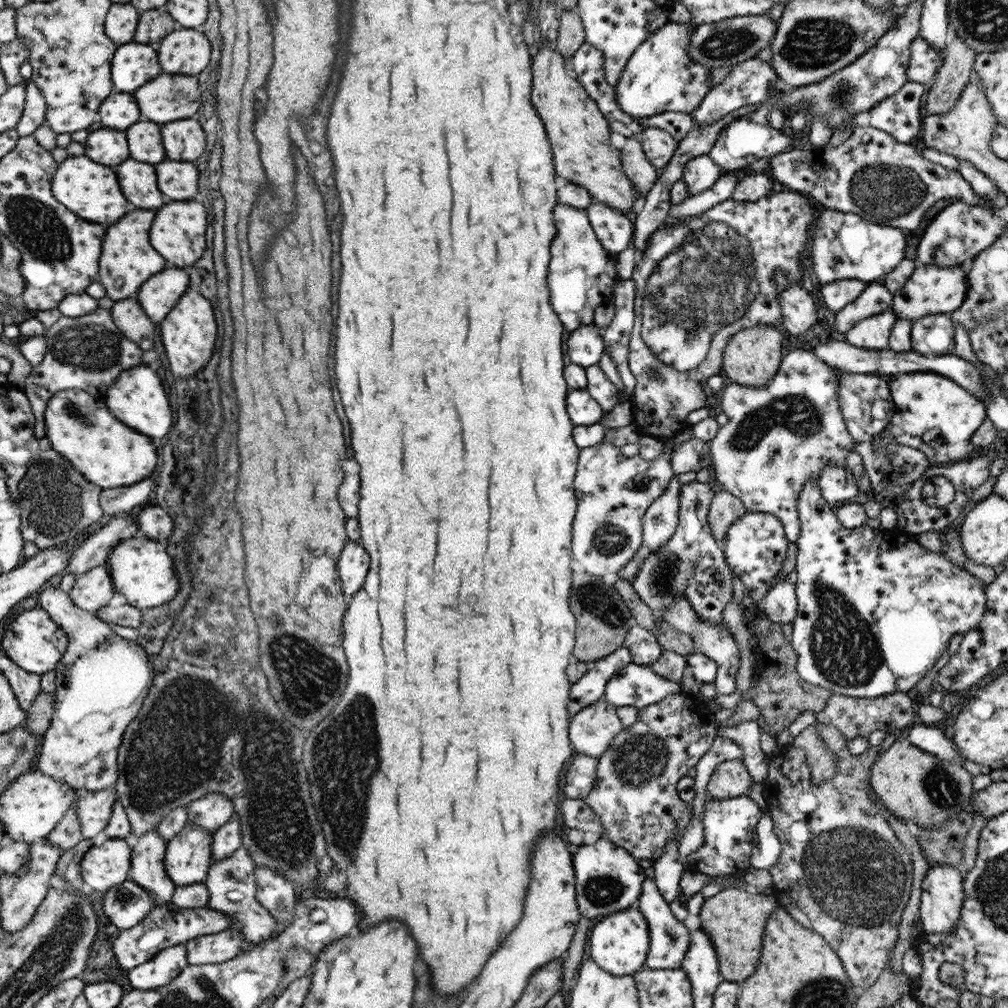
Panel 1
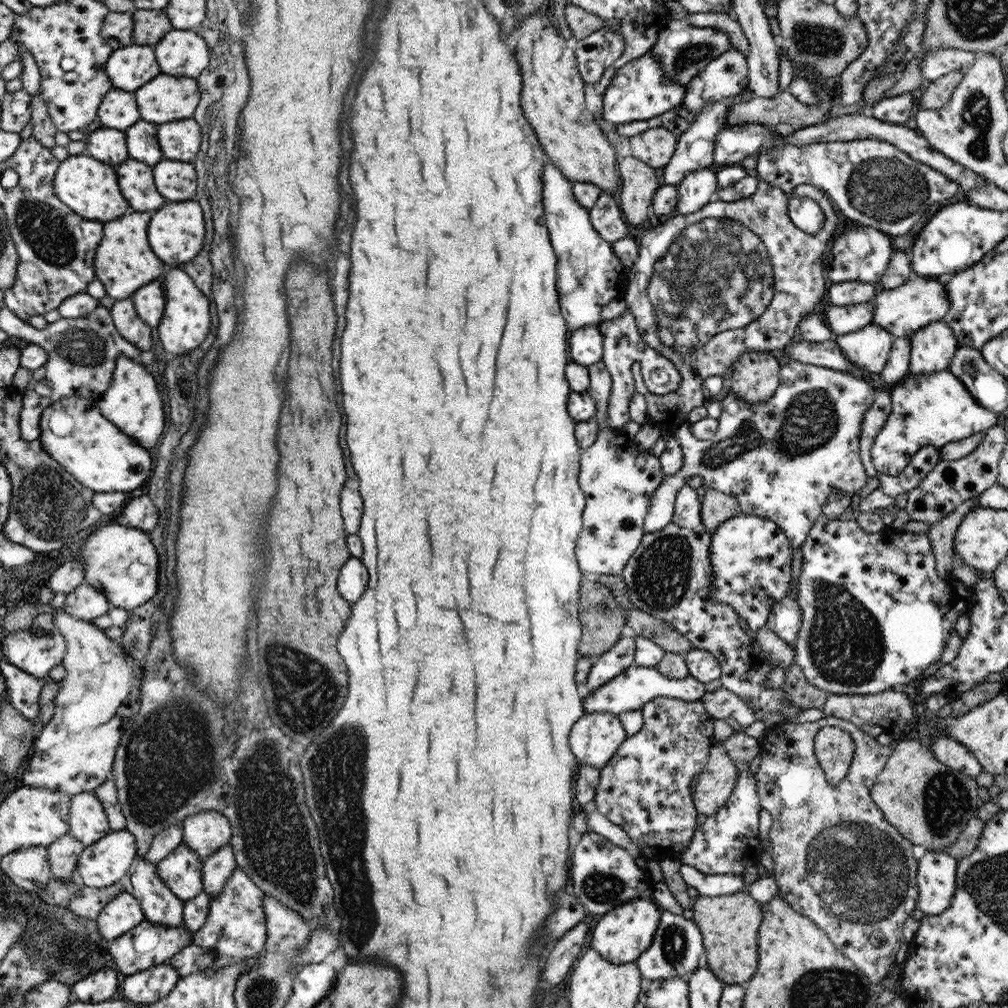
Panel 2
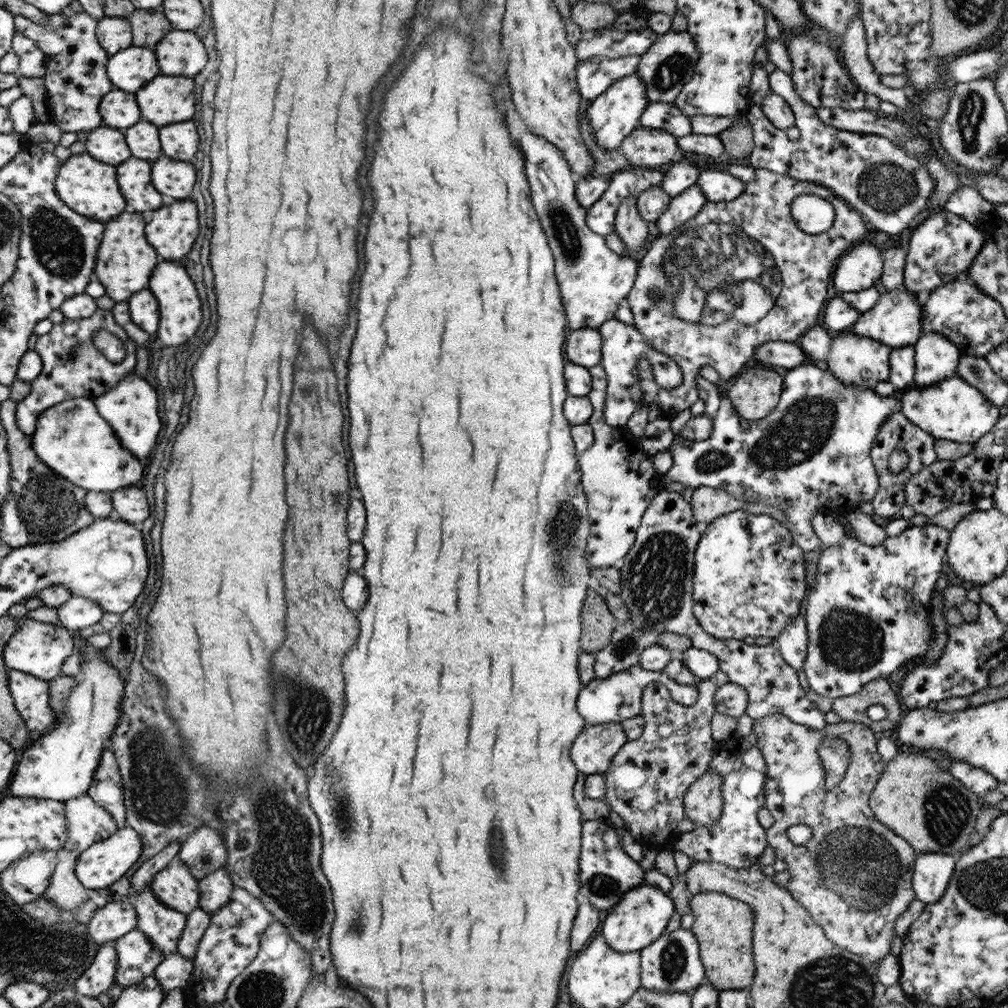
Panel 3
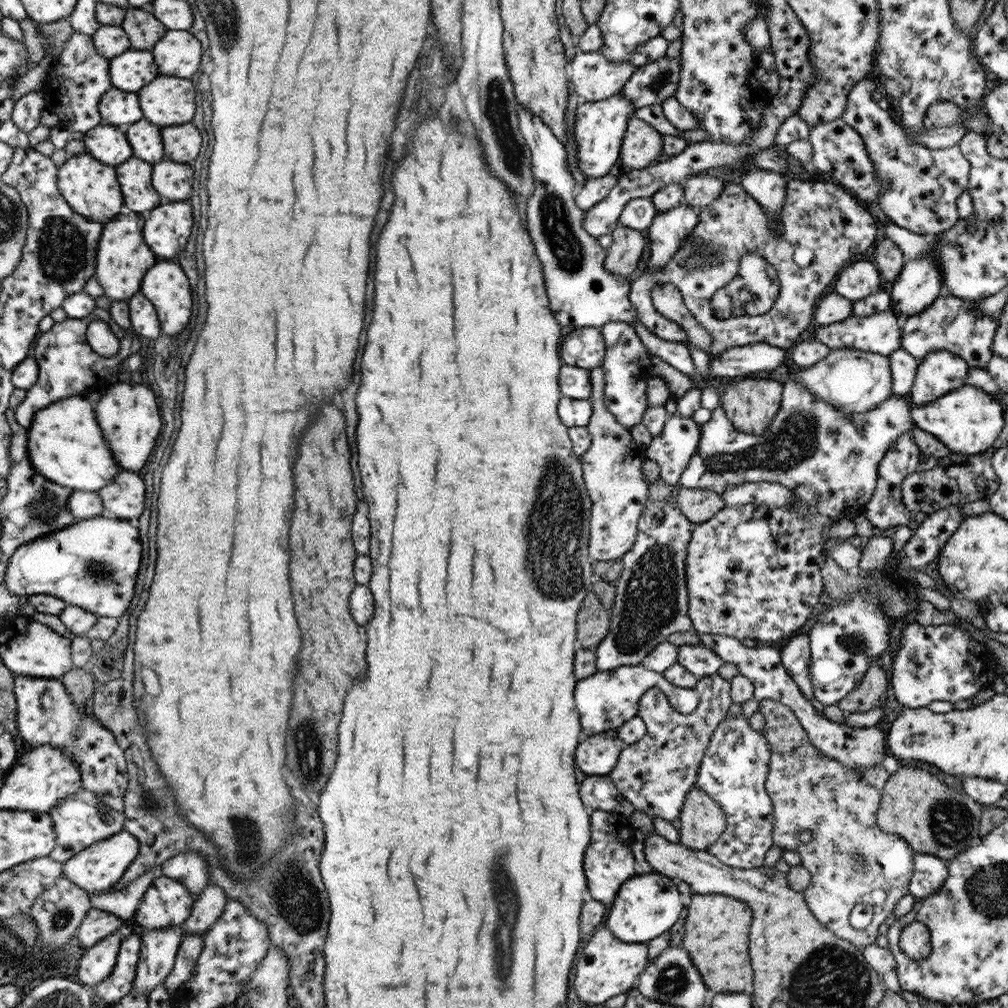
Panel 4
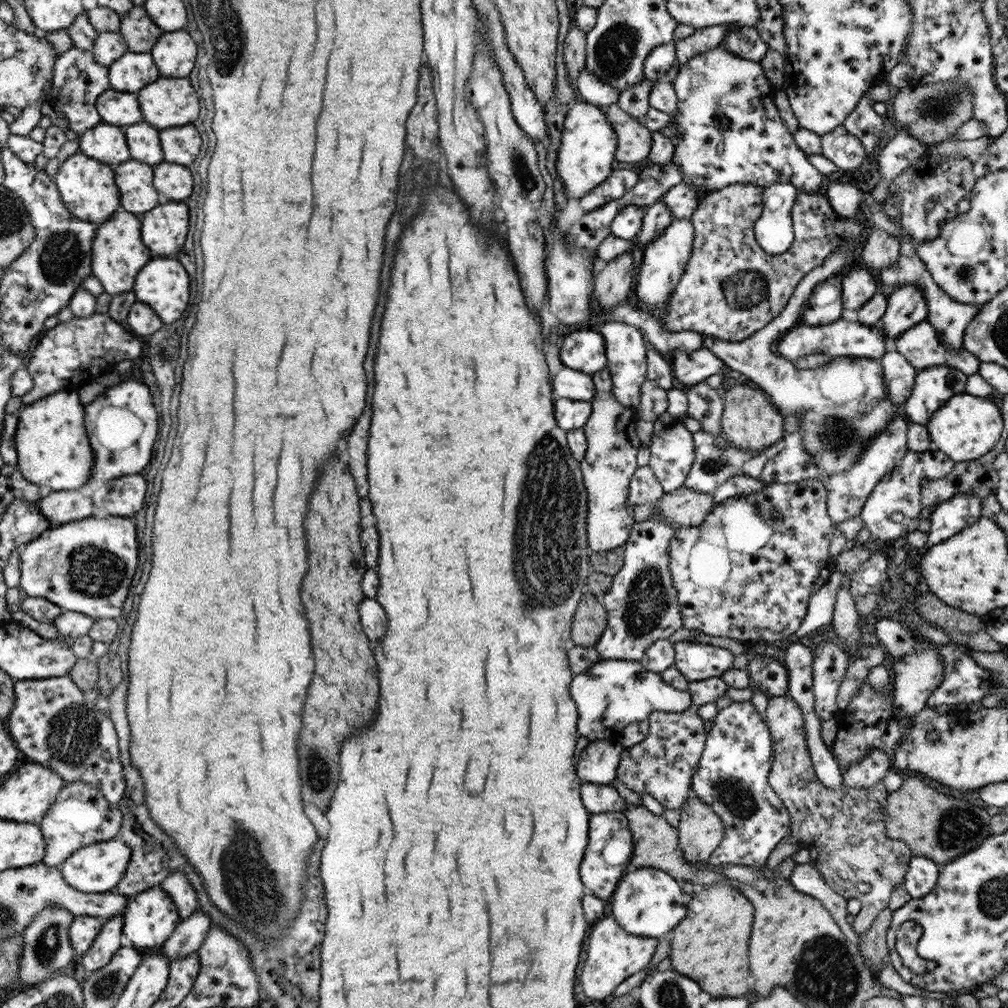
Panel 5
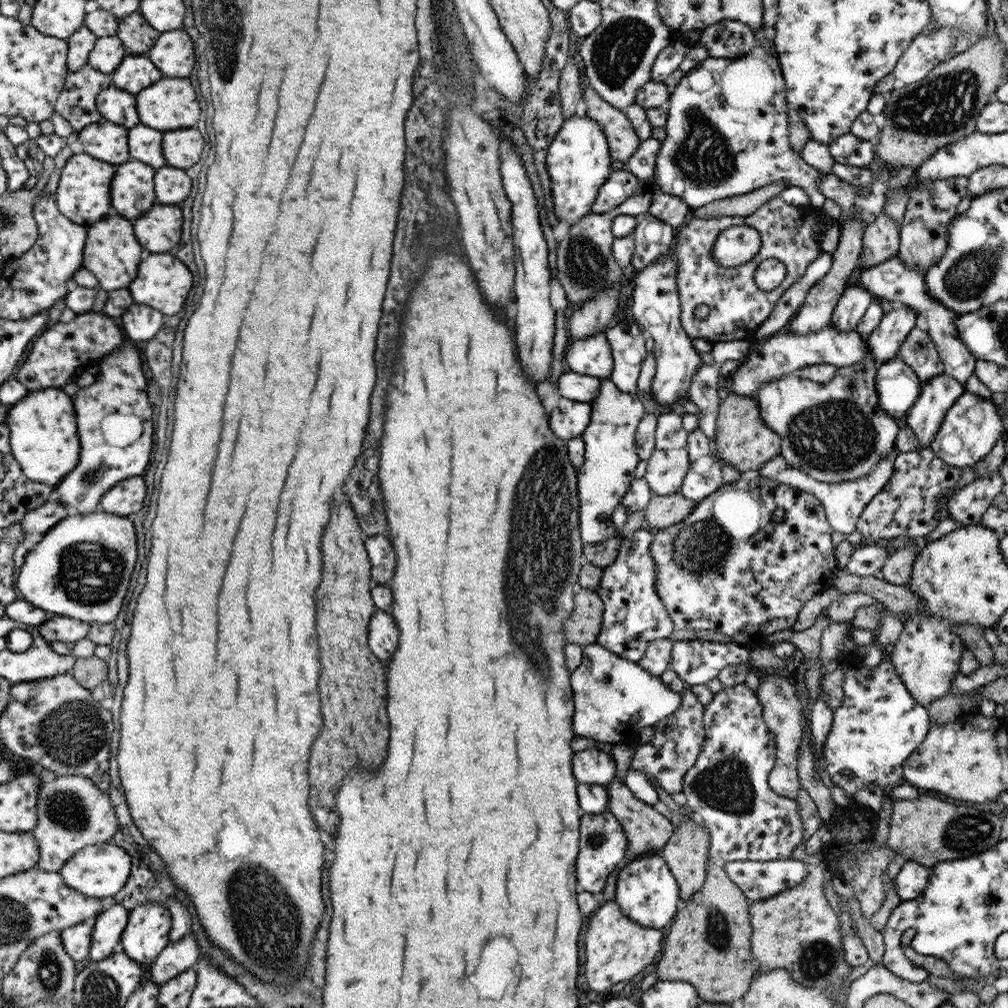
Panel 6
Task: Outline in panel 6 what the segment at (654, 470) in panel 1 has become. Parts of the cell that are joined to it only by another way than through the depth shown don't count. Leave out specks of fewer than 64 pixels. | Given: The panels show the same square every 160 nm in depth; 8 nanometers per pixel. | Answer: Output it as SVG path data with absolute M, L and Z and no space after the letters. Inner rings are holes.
M609 377L601 379L599 395L591 404L592 422L589 423L589 426L586 427L585 432L581 435L585 442L585 462L578 469L580 536L582 536L582 542L586 542L586 544L600 544L600 542L606 542L610 538L616 538L621 535L621 532L616 531L616 527L612 523L612 515L618 504L622 502L622 498L626 495L630 484L635 478L636 467L639 463L635 434L646 410L637 395L618 390L618 387Z

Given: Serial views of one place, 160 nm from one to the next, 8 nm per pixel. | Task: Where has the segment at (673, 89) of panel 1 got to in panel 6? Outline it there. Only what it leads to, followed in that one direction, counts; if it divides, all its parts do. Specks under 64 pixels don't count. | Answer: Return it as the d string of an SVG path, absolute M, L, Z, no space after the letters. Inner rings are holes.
M574 115L566 119L547 150L546 166L551 178L551 196L554 214L568 224L576 224L591 214L591 207L600 194L601 187L612 174L613 158L602 126L585 116Z

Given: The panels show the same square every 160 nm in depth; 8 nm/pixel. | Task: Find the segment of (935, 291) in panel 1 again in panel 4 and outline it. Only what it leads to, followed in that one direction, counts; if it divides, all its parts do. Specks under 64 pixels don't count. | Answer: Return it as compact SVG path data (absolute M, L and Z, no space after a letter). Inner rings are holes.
M893 302L891 308L884 312L878 312L872 316L852 316L842 320L842 322L832 323L823 327L813 326L807 332L807 336L819 340L828 348L855 348L856 350L863 350L864 352L877 352L882 356L889 356L895 350L900 348L901 343L901 329L896 325L899 314L893 311Z

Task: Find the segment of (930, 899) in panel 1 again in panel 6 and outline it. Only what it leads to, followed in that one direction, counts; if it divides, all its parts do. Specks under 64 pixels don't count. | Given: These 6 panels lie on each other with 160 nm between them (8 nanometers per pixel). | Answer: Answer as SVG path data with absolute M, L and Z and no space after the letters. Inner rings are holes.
M908 860L901 867L895 879L895 891L902 901L907 901L922 894L931 878L931 868Z

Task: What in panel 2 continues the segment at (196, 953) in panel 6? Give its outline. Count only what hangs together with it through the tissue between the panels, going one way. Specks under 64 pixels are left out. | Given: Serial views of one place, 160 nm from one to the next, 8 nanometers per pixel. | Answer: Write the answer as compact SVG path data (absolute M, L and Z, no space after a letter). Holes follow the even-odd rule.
M225 844L211 854L202 866L203 891L212 899L218 896L226 886L233 870L237 868L236 854L230 844Z

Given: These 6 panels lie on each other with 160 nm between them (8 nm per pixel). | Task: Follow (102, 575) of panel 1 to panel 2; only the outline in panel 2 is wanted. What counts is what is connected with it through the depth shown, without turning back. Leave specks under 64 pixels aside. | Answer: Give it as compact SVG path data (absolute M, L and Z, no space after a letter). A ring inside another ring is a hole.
M83 582L71 594L66 595L62 609L66 614L78 620L93 621L95 618L106 614L111 605L102 592Z

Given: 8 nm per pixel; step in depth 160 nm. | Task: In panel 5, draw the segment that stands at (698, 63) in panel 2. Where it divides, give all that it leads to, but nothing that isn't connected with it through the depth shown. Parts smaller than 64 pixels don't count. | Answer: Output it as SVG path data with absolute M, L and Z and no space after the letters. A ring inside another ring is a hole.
M643 78L640 82L629 86L626 90L619 93L617 104L638 120L640 124L646 121L646 114L651 110L649 105L649 94L651 93L652 85L658 79Z

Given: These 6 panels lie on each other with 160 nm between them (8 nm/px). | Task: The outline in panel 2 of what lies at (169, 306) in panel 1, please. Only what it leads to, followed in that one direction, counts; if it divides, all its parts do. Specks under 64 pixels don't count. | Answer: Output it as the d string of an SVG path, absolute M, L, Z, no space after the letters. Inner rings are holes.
M162 281L151 282L146 288L142 288L142 292L138 292L138 296L131 296L137 315L146 321L146 324L154 327L161 323L161 318L165 315L167 302Z

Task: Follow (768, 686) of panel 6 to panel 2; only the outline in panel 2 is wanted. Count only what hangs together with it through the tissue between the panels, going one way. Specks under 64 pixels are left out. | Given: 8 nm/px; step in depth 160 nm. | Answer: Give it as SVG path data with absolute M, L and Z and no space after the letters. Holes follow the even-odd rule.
M828 715L815 722L805 722L803 724L781 722L777 725L772 725L766 729L764 736L759 738L759 740L762 759L755 773L755 779L757 780L761 808L768 810L773 817L772 827L769 832L769 841L771 843L771 855L774 863L772 875L778 885L778 894L796 912L802 913L810 920L813 920L814 924L817 924L828 935L828 939L830 939L832 944L837 946L838 951L842 952L842 956L846 956L850 962L854 963L854 966L858 970L861 970L862 974L872 984L878 984L878 982L882 982L882 980L887 978L886 976L893 967L893 963L896 960L895 956L901 945L905 942L902 937L902 926L904 926L906 918L917 908L919 899L917 889L917 862L912 855L913 844L885 819L883 812L874 804L870 794L870 789L874 781L885 767L886 761L893 749L890 746L881 746L878 744L874 737L870 736L866 731L863 731L859 726L856 726L856 724ZM824 727L838 727L849 732L855 744L852 768L850 768L850 780L846 780L846 784L840 784L840 786L828 784L824 771L815 756L815 734Z

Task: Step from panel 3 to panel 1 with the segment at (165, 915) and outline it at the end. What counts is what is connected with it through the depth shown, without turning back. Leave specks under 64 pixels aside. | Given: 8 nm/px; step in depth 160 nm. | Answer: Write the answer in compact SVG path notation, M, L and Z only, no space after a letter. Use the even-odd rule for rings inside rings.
M156 828L138 836L128 876L128 880L140 884L153 896L156 907L171 902L176 887L165 868L166 847L165 839Z

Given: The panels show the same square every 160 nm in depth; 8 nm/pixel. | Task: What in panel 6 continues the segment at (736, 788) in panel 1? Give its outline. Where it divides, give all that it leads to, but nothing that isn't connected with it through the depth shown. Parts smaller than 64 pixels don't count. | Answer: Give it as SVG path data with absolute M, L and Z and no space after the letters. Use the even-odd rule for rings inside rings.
M652 776L648 781L653 784L654 790L658 793L658 799L661 800L669 810L682 816L681 825L674 830L672 836L666 841L661 852L661 857L667 862L674 878L679 886L679 897L684 902L688 900L695 892L702 888L706 878L706 863L709 859L710 835L707 828L701 824L698 816L692 811L687 810L684 805L675 803L671 797L659 784L658 780Z

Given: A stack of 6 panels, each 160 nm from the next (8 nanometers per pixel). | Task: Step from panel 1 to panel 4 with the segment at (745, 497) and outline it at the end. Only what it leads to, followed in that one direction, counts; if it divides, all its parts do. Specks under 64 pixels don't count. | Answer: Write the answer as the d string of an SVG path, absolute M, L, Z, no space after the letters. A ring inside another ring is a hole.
M789 376L783 383L783 393L778 414L772 419L764 434L744 434L734 428L721 407L711 411L711 419L701 426L700 442L690 463L682 472L678 484L688 489L704 489L724 494L730 487L742 483L770 482L794 490L798 486L812 486L818 496L818 511L833 519L853 519L864 513L874 495L878 481L878 466L886 452L899 436L915 425L911 417L911 405L907 398L890 395L870 412L846 414L837 406L831 406L812 394L803 384Z

